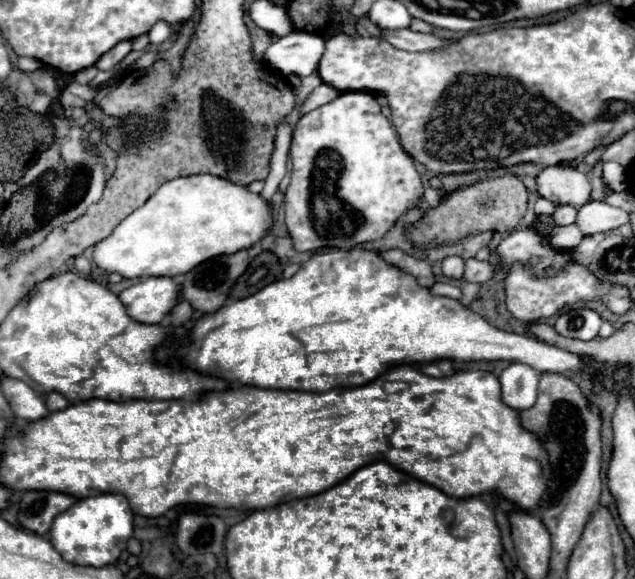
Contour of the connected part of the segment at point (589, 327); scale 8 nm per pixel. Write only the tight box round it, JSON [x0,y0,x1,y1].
[570,309,602,339]

